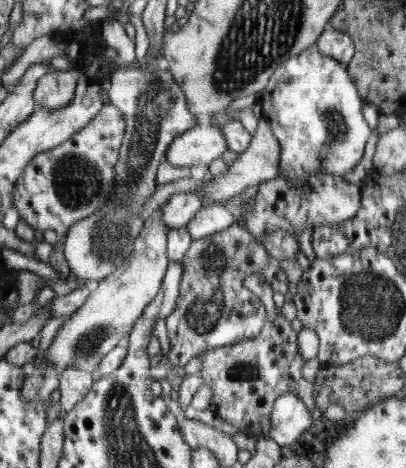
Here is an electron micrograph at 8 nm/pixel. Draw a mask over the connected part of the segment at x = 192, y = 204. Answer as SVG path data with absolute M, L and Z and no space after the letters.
M196 191L175 193L162 205L162 222L168 229L185 227L200 208L202 202Z

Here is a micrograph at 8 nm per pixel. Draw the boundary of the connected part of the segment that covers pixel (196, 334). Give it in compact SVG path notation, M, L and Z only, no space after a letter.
M238 224L194 240L184 255L181 290L177 306L166 316L167 335L170 339L168 360L170 366L184 366L208 347L221 347L246 341L260 334L266 322L262 302L244 286L244 278L252 273L272 274L276 286L273 292L288 292L289 277L280 261L255 242L248 230Z

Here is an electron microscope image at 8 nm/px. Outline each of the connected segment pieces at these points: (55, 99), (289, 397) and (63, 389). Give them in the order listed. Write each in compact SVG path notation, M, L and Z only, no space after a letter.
M52 67L52 70L40 77L36 83L32 92L34 103L50 111L68 107L75 98L78 76L80 72L76 69L60 71Z
M285 392L274 401L270 419L270 431L266 438L284 447L292 446L300 435L310 428L314 416L297 394Z
M68 366L59 375L61 413L67 413L69 410L72 410L78 402L85 398L93 384L94 380L90 372L76 370L76 368Z

